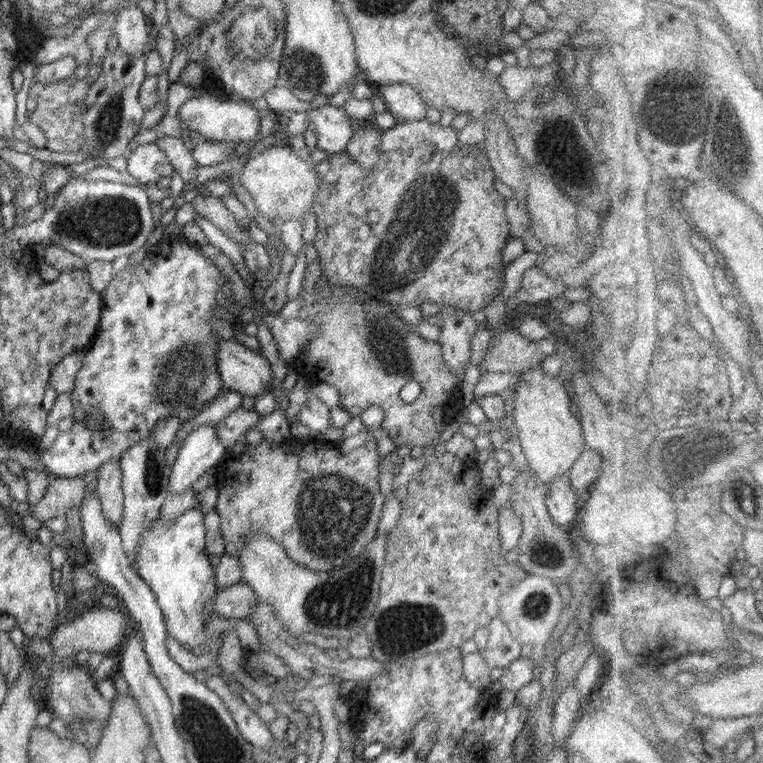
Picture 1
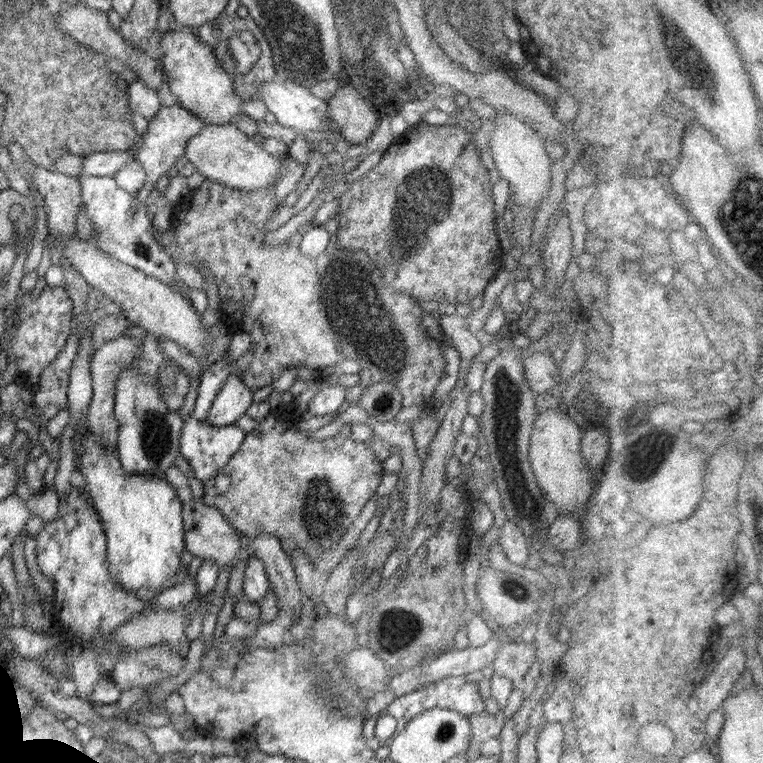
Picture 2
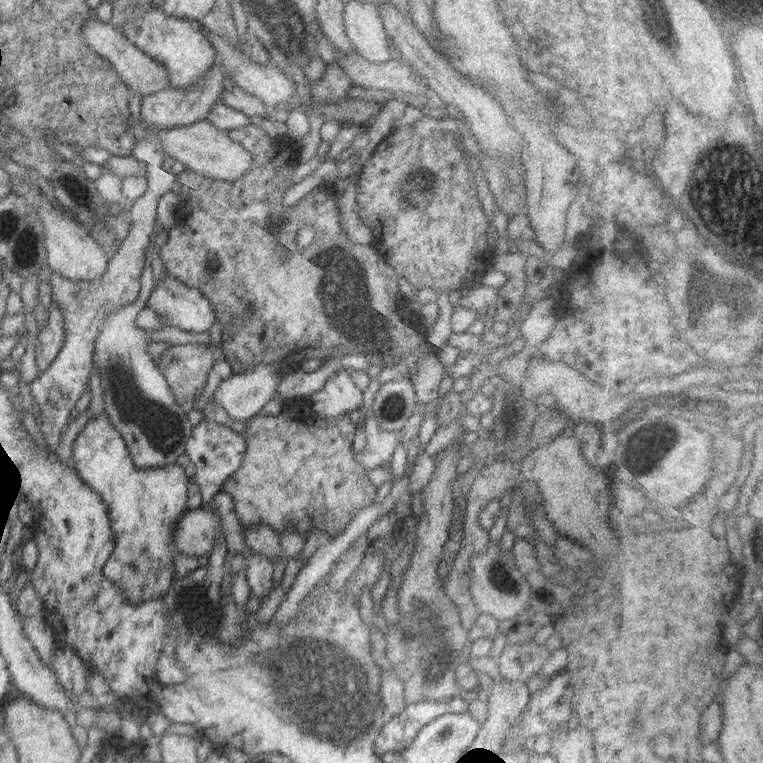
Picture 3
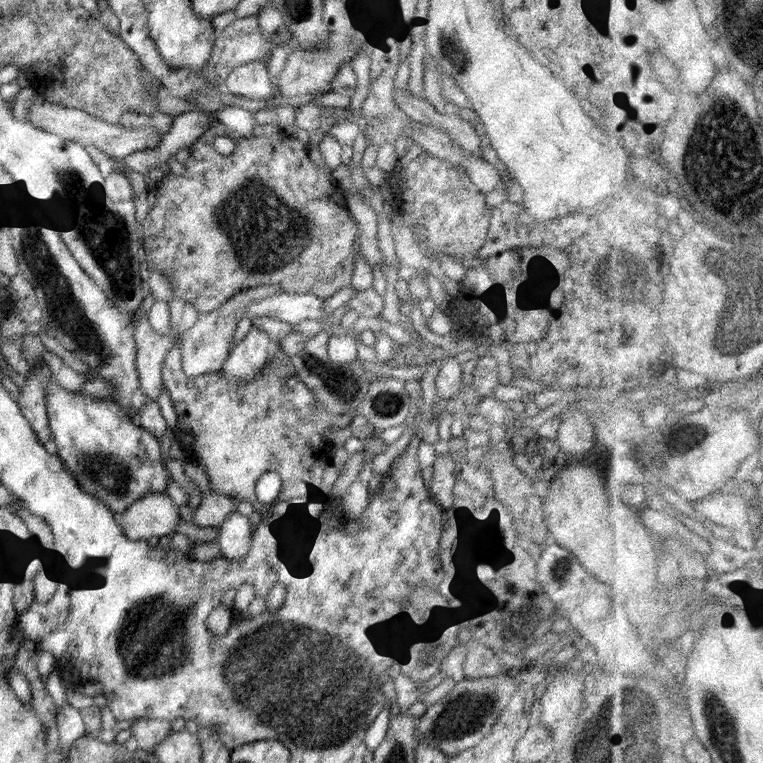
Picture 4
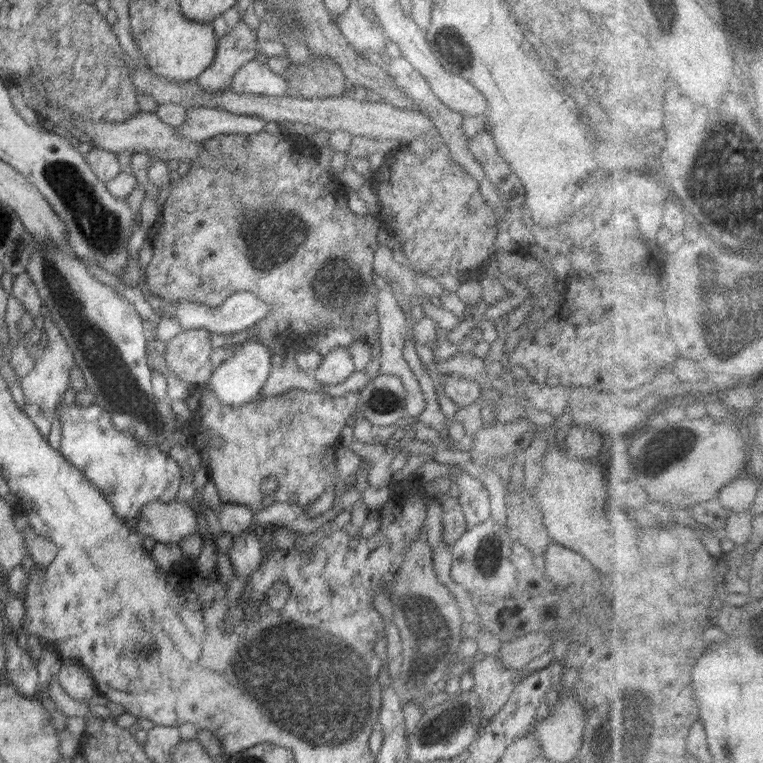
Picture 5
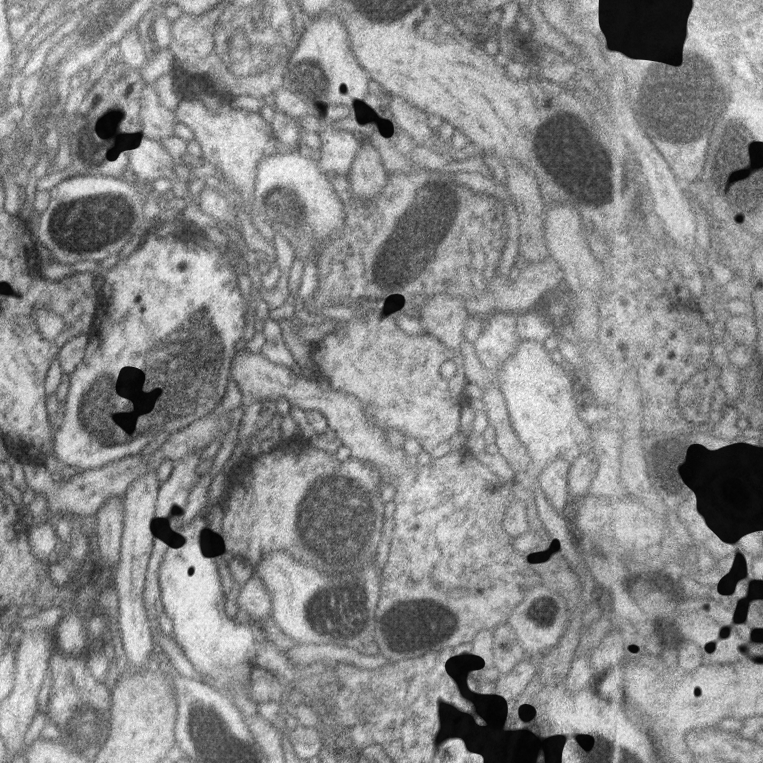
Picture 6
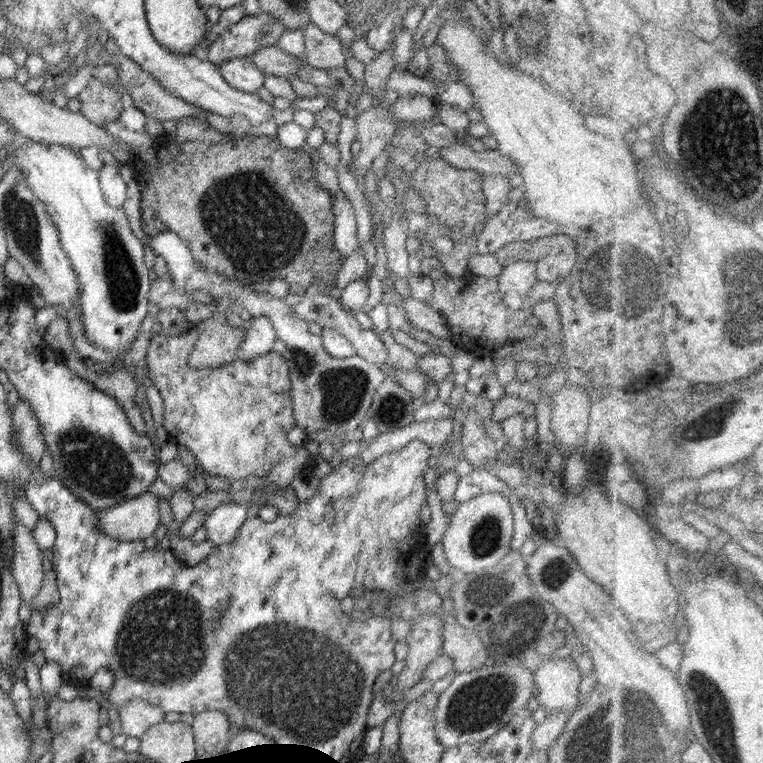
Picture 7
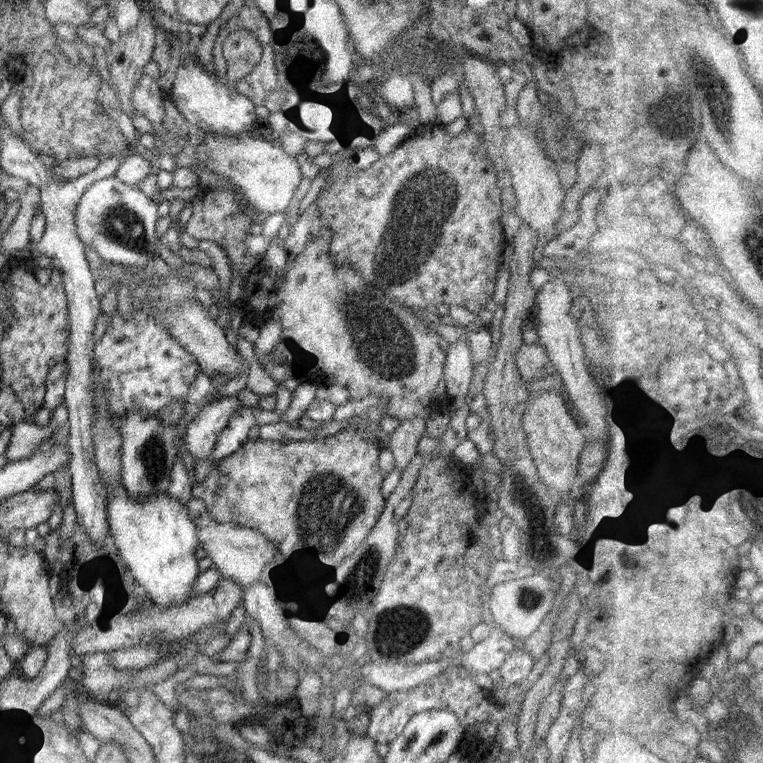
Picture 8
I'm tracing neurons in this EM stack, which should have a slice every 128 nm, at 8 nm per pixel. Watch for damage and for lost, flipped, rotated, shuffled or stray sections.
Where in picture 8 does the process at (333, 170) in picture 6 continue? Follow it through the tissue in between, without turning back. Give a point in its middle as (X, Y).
(317, 122)

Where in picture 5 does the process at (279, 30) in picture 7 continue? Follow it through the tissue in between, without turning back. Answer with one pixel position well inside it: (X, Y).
(241, 45)

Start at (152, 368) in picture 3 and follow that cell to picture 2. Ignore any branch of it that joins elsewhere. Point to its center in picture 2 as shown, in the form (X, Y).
(149, 435)

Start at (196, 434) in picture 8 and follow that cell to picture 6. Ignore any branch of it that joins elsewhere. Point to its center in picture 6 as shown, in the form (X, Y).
(172, 497)

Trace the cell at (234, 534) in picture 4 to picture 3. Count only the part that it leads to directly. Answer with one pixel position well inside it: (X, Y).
(259, 570)

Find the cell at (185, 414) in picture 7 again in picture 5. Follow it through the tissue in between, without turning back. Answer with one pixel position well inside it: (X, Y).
(294, 437)

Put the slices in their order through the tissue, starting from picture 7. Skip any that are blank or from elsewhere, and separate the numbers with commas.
7, 4, 5, 3, 2, 8, 1, 6

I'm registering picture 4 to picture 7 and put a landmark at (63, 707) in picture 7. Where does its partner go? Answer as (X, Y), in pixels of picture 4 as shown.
(63, 707)

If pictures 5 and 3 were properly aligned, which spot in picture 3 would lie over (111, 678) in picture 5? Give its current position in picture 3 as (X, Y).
(119, 683)

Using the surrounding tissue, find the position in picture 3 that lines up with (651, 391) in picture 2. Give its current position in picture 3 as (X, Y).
(643, 386)

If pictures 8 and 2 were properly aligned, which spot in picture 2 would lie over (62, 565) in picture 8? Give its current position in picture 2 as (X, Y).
(62, 565)

